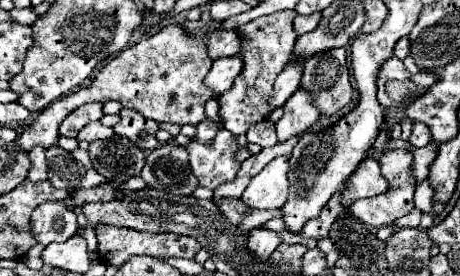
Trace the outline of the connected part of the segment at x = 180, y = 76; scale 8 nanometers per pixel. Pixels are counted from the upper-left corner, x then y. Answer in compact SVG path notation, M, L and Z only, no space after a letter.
M169 25L157 31L149 31L139 43L127 47L111 63L107 63L89 87L81 87L79 91L69 93L57 99L53 105L45 107L35 119L35 125L27 127L21 133L17 145L25 153L29 153L35 145L55 147L59 141L57 129L71 111L75 111L85 103L105 103L109 99L119 101L123 107L141 111L141 115L157 123L167 121L177 125L185 123L197 125L205 119L205 109L203 109L205 101L213 97L213 93L203 83L211 63L213 61L209 59L205 45L197 43L195 39L189 39L179 25Z

